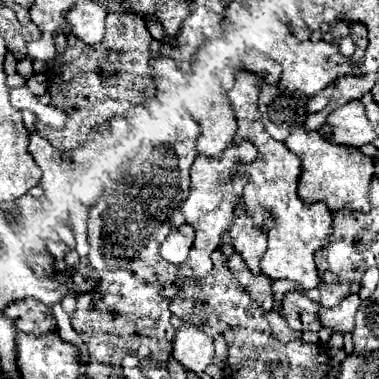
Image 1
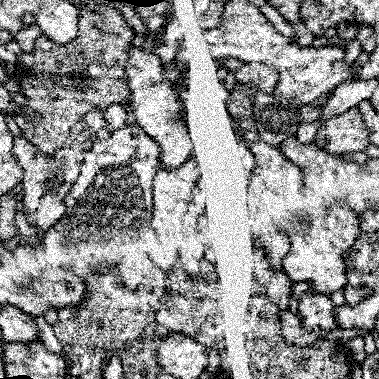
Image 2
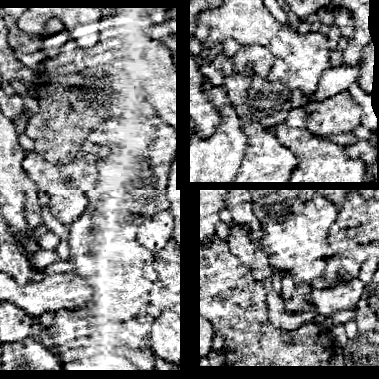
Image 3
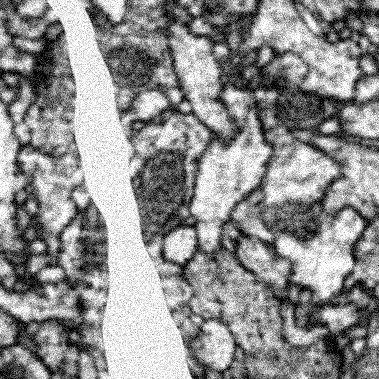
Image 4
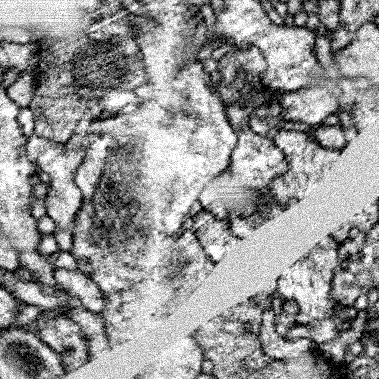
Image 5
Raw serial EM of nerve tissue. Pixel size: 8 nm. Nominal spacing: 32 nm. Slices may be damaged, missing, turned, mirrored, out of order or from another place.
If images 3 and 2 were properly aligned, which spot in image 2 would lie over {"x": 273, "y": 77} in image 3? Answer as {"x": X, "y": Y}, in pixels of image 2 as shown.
{"x": 279, "y": 94}

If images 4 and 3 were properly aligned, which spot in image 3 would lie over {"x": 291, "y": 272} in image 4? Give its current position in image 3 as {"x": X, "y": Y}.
{"x": 273, "y": 258}

